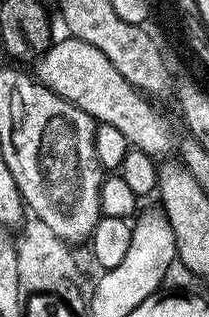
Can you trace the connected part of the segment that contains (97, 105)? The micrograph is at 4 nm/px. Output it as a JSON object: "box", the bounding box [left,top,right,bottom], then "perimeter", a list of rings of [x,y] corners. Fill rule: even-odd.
{"box":[33,36,176,158],"perimeter":[[[73,36],[51,43],[49,49],[35,59],[33,75],[42,86],[80,108],[94,121],[119,129],[127,143],[137,150],[161,158],[176,144],[173,124],[152,105],[141,91],[120,75],[116,66],[98,48]]]}

